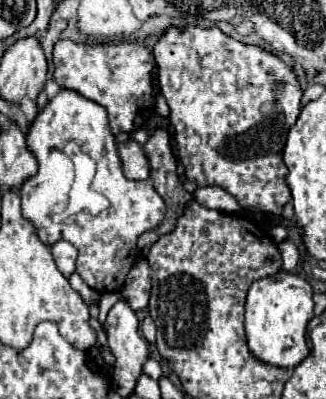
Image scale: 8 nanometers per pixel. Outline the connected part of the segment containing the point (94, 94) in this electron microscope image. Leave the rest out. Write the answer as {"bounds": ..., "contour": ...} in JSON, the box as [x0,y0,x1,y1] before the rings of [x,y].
{"bounds":[52,39,154,135],"contour":[[[68,39],[58,41],[52,53],[54,81],[62,89],[72,89],[82,97],[102,105],[108,111],[110,129],[114,135],[120,131],[134,133],[140,129],[154,111],[152,93],[152,69],[154,57],[142,43],[118,43],[118,45],[88,45],[72,43]]]}

